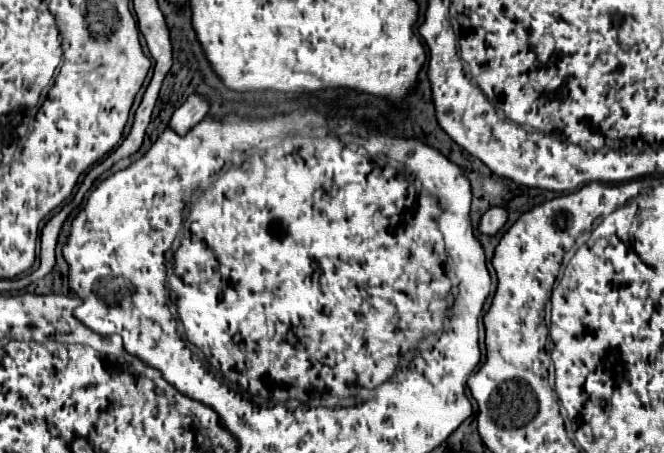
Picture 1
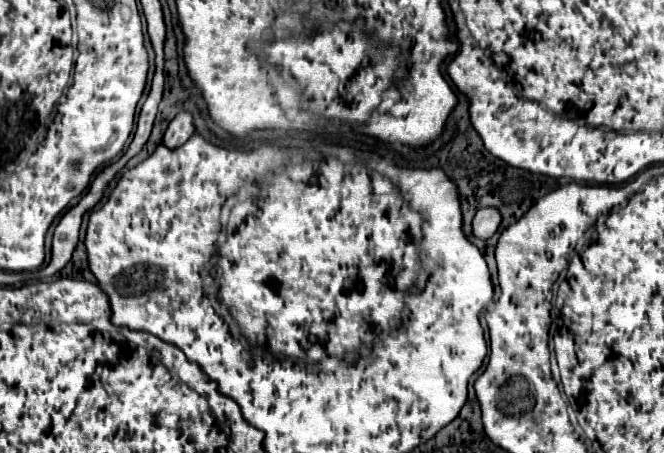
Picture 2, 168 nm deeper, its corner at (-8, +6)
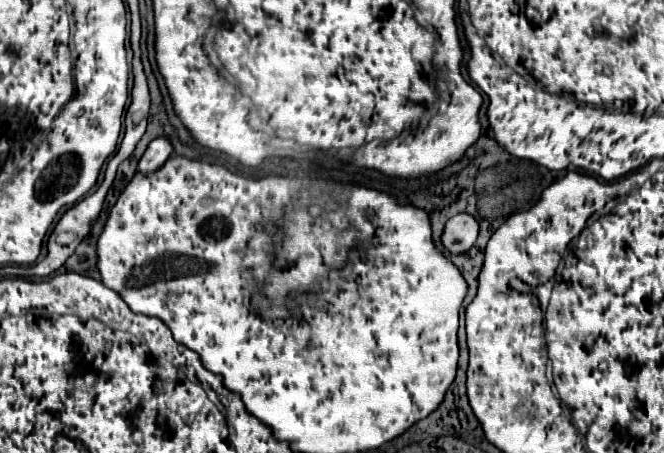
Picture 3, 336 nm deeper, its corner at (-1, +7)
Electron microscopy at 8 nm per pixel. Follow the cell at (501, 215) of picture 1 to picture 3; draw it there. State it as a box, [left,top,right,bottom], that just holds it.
[443,214,479,254]

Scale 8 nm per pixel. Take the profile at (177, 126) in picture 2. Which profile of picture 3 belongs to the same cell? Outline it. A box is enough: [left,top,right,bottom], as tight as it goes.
[139,136,173,174]

